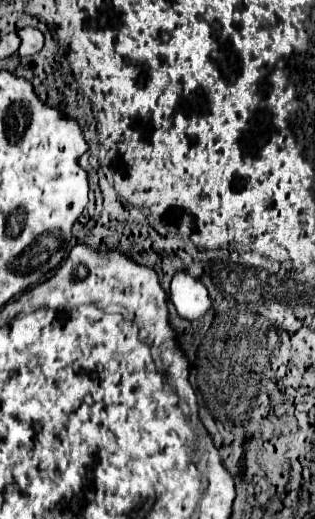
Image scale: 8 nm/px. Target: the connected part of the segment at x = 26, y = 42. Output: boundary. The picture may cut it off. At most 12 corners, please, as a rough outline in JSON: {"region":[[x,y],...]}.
{"region":[[33,27],[17,31],[19,55],[35,55],[43,47],[43,33]]}

